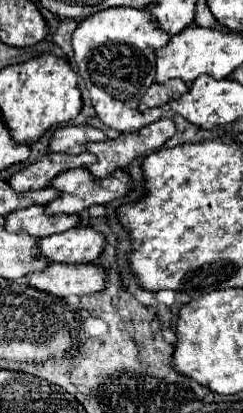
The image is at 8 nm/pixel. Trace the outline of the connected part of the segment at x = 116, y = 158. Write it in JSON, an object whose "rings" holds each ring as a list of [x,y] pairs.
{"rings":[[[163,117],[139,131],[119,135],[117,139],[107,139],[103,143],[89,143],[87,151],[97,157],[97,163],[85,167],[93,177],[111,175],[115,169],[125,169],[135,157],[147,155],[163,147],[167,139],[175,133],[171,119]]]}

